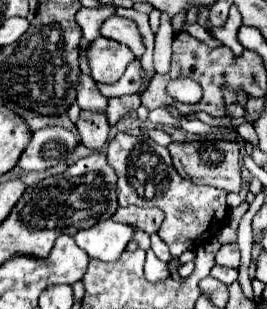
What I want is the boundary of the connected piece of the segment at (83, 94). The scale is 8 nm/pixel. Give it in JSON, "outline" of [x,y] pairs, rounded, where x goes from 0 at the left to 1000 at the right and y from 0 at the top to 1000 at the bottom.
{"outline":[[[296,239],[296,278],[288,278],[288,337],[303,356],[371,356],[393,362],[401,317],[371,298],[356,259],[333,239]]]}

